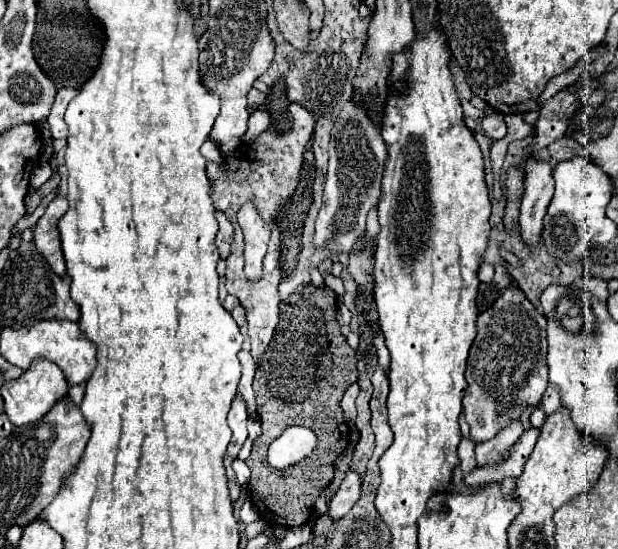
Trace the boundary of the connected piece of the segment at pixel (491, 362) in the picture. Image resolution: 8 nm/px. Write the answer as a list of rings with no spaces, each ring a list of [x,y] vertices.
[[[507,286],[497,302],[479,314],[477,338],[467,360],[467,392],[463,412],[471,426],[475,444],[495,438],[513,420],[519,420],[523,410],[541,404],[547,390],[547,320],[525,298],[517,286]]]

